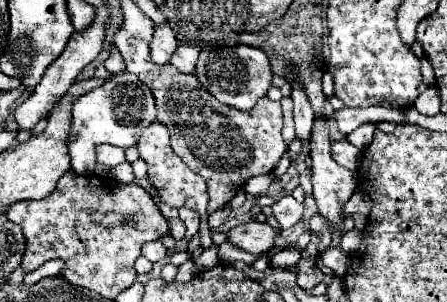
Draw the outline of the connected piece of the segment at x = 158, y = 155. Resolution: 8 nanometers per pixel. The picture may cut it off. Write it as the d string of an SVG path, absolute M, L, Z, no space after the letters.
M154 122L152 126L148 126L140 140L138 140L138 150L140 150L140 158L148 164L148 178L152 182L152 186L158 190L160 200L168 206L188 206L194 212L200 214L200 248L206 250L210 246L214 246L212 242L212 232L208 228L208 212L206 212L206 204L208 204L208 186L206 180L200 178L200 174L194 174L186 164L182 164L182 160L174 154L172 146L170 146L170 138L168 138L168 130L164 128L164 124Z

